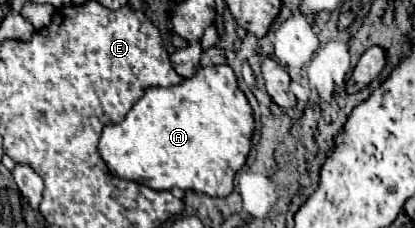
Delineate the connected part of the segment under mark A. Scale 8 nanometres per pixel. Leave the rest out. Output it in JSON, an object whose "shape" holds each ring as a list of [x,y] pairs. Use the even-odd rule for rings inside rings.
{"shape":[[[228,65],[200,67],[192,77],[174,87],[150,87],[120,123],[108,123],[102,131],[98,153],[108,171],[124,181],[136,181],[150,189],[194,189],[210,197],[228,197],[234,191],[234,175],[246,163],[254,133],[252,109],[238,89]]]}

